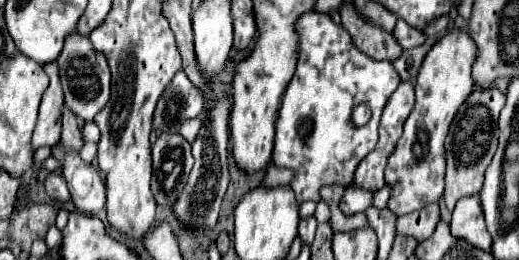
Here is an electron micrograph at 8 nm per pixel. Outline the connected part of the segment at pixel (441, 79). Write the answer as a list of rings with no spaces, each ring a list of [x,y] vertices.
[[[454,29],[440,38],[425,55],[423,65],[419,69],[417,81],[415,81],[415,107],[405,121],[403,137],[397,143],[397,149],[391,153],[387,169],[385,169],[385,181],[391,187],[389,197],[389,209],[395,215],[409,215],[417,209],[423,209],[429,203],[437,203],[443,195],[443,177],[445,177],[445,147],[443,141],[449,133],[449,125],[459,109],[459,105],[469,97],[473,91],[471,81],[471,61],[475,61],[475,45],[471,45],[471,37],[468,33]]]

